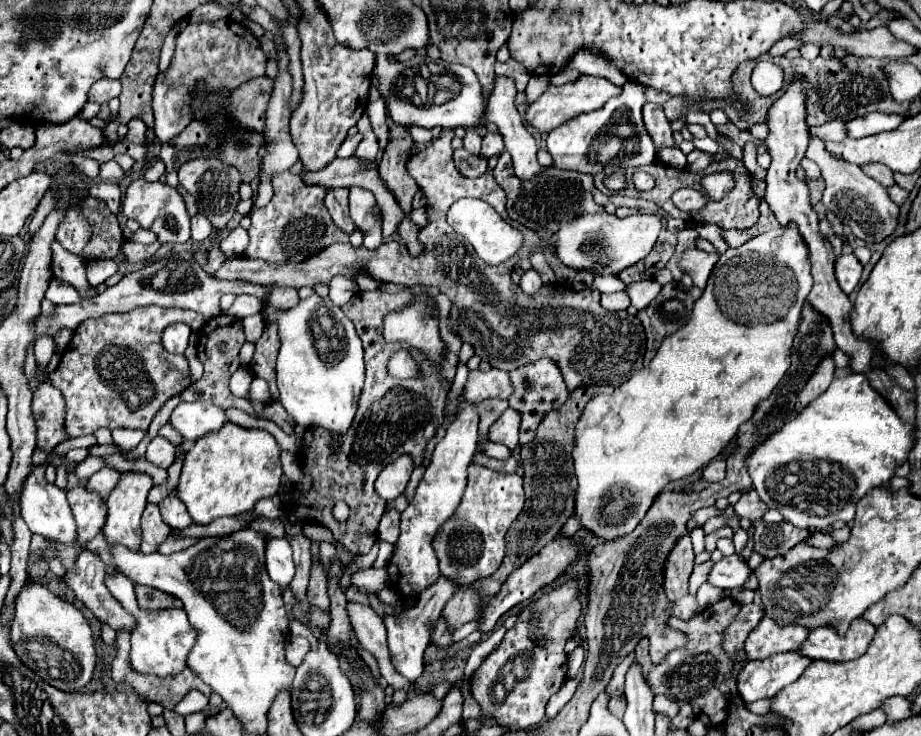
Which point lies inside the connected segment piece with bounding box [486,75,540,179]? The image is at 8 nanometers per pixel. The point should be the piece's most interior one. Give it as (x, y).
(502, 111)

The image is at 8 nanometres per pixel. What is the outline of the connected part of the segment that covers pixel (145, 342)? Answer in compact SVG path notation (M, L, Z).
M138 307L128 313L110 313L108 317L88 319L76 329L72 341L62 353L60 365L50 373L52 385L56 385L66 399L64 433L68 437L94 435L98 429L148 429L156 411L176 393L184 391L190 383L190 369L184 355L170 355L162 349L162 331L170 323L185 323L193 330L204 326L200 313L188 309L164 309L164 307Z

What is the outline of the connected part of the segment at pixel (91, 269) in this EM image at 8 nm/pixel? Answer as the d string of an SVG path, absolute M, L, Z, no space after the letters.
M102 259L102 261L90 261L86 265L88 271L88 283L92 287L104 283L108 277L114 275L118 271L118 263L114 259Z

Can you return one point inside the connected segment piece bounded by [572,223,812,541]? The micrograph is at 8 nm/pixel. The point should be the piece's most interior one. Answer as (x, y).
(667, 421)

